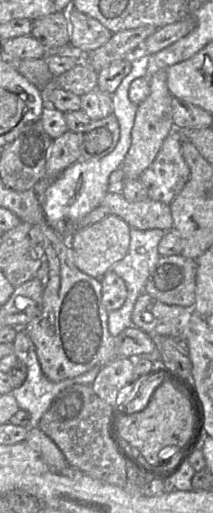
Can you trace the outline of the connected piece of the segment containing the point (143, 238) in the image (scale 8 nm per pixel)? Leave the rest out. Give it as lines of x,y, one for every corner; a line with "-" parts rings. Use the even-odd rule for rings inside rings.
130,229
130,244
126,256
112,267
112,271
126,282
128,295
133,294
139,296
145,293
145,282
155,267
157,261
161,257
158,253
158,244
167,231
160,229
139,230

